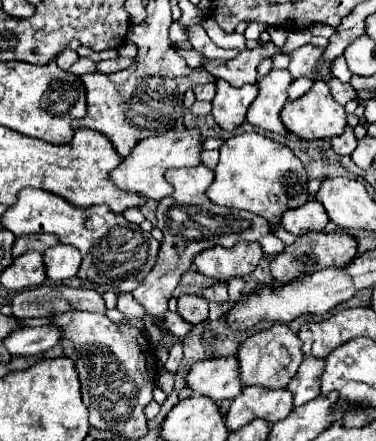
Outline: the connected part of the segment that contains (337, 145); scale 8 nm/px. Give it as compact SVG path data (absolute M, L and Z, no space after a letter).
M345 128L345 132L341 134L341 136L337 136L337 138L333 138L331 140L331 148L333 148L333 152L337 152L339 156L345 156L345 154L351 154L353 150L355 150L355 146L357 146L357 138L355 138L355 134L353 134L353 128Z

